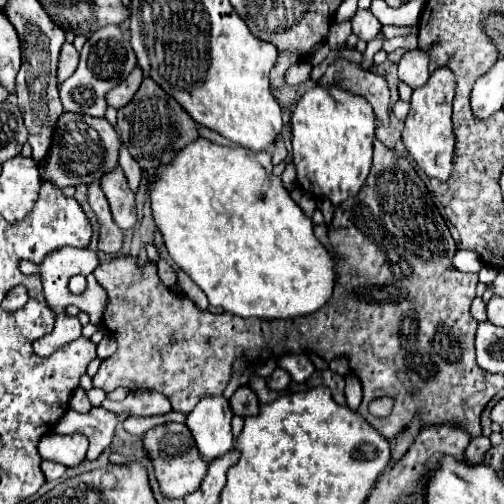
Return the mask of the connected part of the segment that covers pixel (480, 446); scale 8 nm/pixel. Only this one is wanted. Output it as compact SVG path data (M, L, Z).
M480 436L480 438L472 440L468 450L466 450L466 454L464 454L466 464L472 464L472 466L482 464L484 462L484 454L488 452L488 448L490 448L490 440L486 436Z

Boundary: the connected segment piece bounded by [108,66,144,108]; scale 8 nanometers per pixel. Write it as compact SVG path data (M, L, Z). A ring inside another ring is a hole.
M136 66L120 86L116 86L116 88L112 88L112 92L108 92L108 104L114 108L122 108L124 104L128 104L132 100L132 96L138 92L142 80L144 80L142 70L140 70L140 66Z

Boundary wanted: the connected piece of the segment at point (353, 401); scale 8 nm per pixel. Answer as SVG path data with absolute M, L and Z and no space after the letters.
M352 372L346 374L346 400L348 400L348 408L352 408L352 410L356 410L362 400L360 380L356 380L356 376Z

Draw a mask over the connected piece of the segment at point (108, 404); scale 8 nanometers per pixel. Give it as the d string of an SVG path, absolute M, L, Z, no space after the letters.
M130 392L130 396L122 402L112 402L106 398L100 406L118 414L130 410L136 416L158 416L158 414L168 414L172 410L170 400L158 392Z

